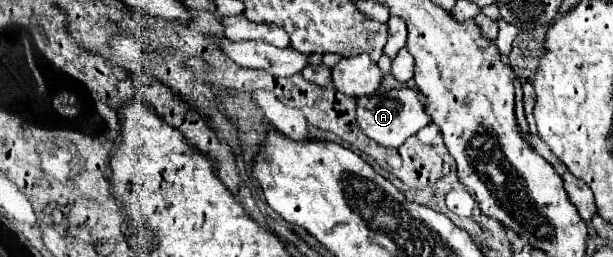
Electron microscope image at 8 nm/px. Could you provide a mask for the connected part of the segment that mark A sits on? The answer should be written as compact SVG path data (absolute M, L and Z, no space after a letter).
M395 88L383 94L373 94L357 106L357 124L363 130L363 134L367 134L371 140L387 148L399 148L401 144L405 144L409 136L417 134L429 122L431 118L423 110L423 100L419 92L413 88L401 88L401 90Z

